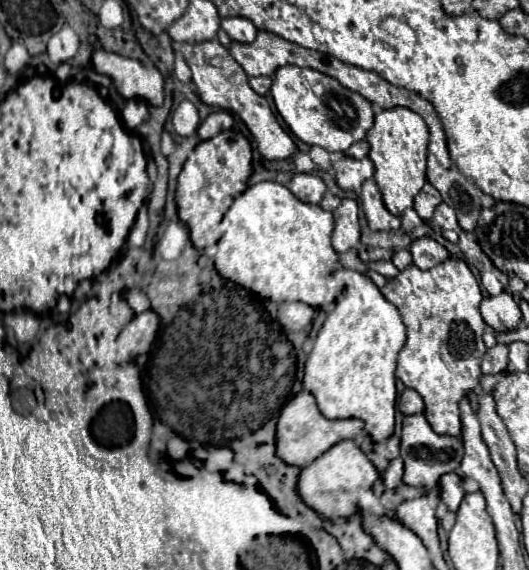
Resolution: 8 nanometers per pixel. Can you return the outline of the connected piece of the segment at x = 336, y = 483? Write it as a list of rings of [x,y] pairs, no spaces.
[[[343,439],[335,443],[329,451],[319,455],[311,465],[305,465],[297,479],[297,493],[307,507],[317,511],[321,517],[351,517],[357,513],[357,499],[361,493],[369,491],[379,479],[375,467],[365,459],[365,453],[351,441]]]

